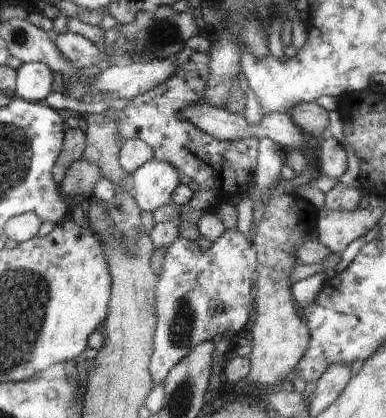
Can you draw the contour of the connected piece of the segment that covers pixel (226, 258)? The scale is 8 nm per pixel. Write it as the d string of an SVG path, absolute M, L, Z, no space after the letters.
M226 230L211 246L209 251L202 251L196 240L190 241L179 237L168 247L164 255L162 274L159 275L155 289L155 314L157 322L153 335L153 354L150 358L150 375L155 386L164 383L167 373L184 359L203 341L213 340L216 335L229 331L244 334L249 329L254 309L254 284L252 273L257 265L257 253L254 245L238 230Z

